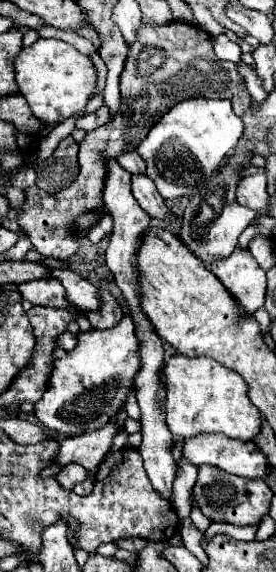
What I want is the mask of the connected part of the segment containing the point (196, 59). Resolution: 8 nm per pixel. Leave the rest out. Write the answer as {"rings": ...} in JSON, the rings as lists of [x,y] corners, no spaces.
{"rings":[[[171,21],[163,27],[143,25],[137,33],[135,43],[129,45],[129,59],[121,73],[121,111],[111,123],[87,133],[79,147],[79,177],[71,187],[49,195],[39,187],[29,187],[25,191],[25,203],[17,209],[17,223],[29,235],[35,249],[47,259],[71,257],[79,249],[79,237],[71,231],[71,225],[81,213],[103,209],[103,187],[105,187],[105,161],[103,155],[117,157],[127,149],[137,149],[137,145],[147,137],[149,129],[177,103],[195,97],[231,99],[233,109],[243,117],[251,109],[251,95],[237,75],[237,65],[231,61],[221,61],[213,53],[211,35],[197,25]]]}

